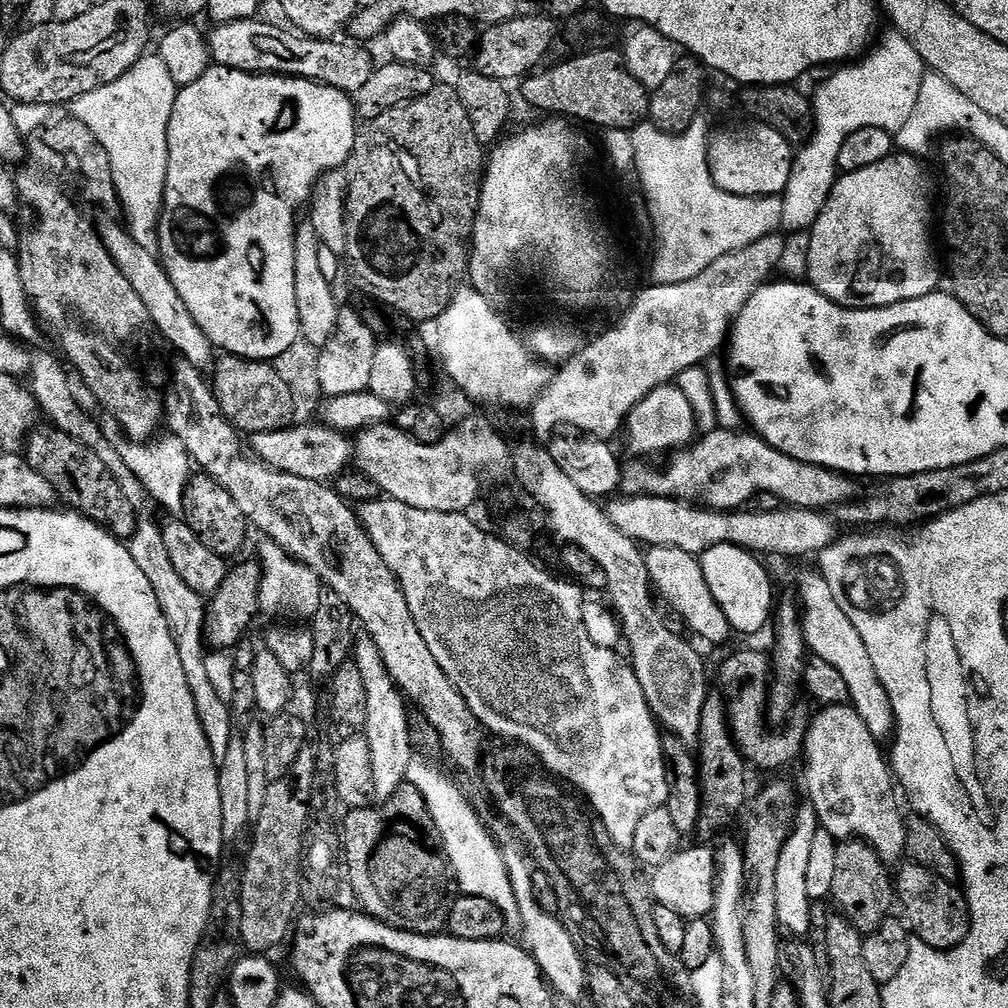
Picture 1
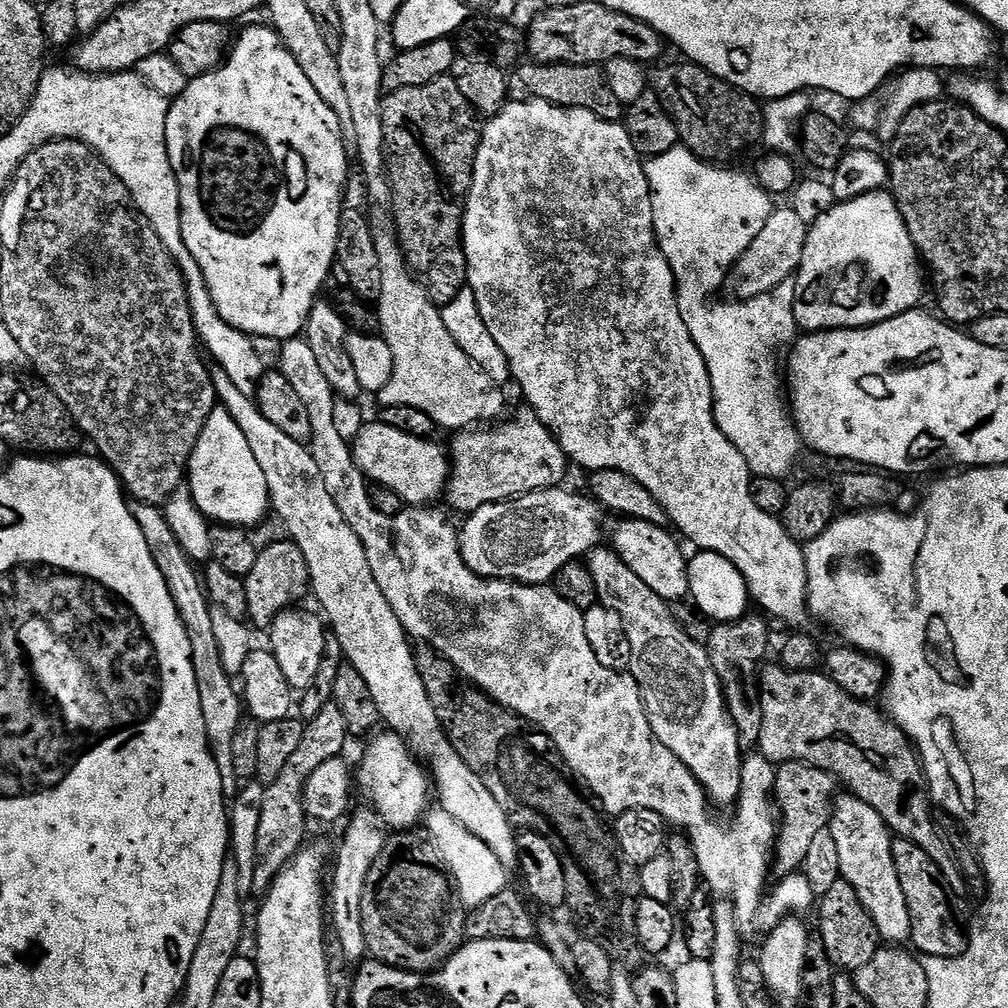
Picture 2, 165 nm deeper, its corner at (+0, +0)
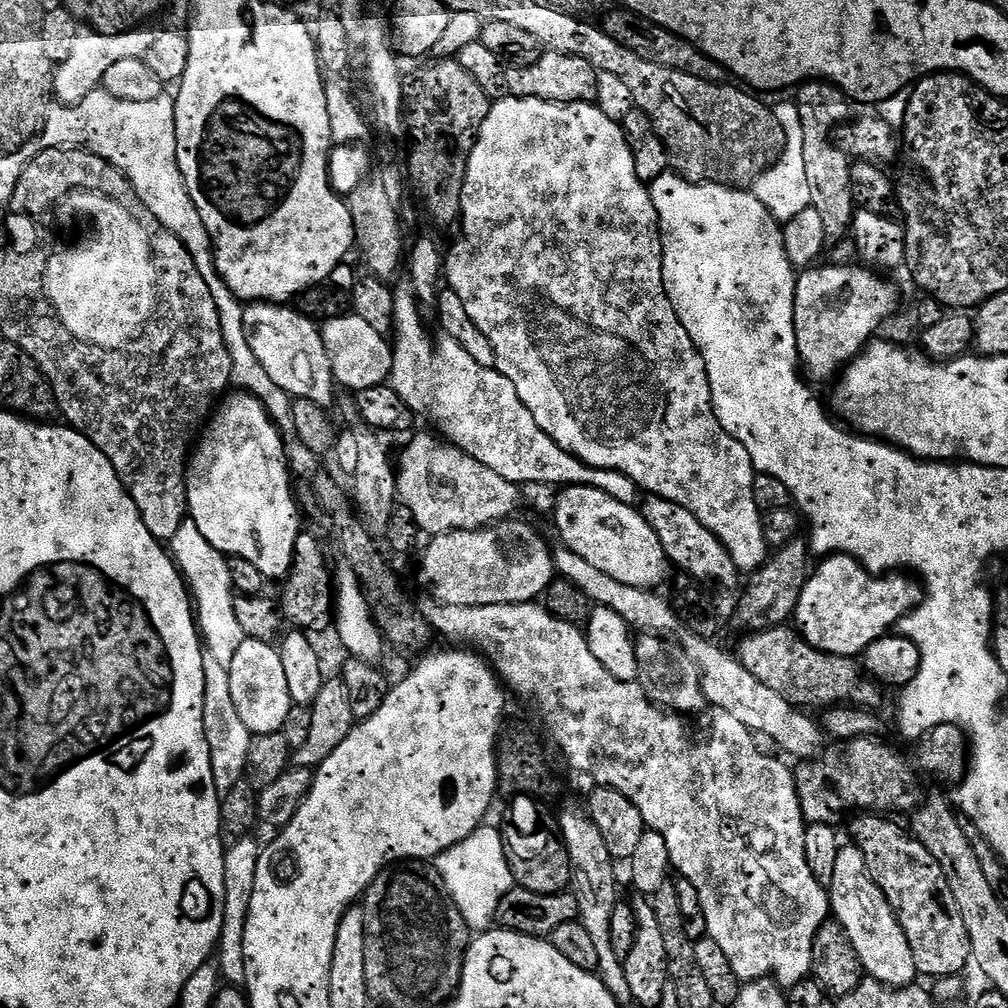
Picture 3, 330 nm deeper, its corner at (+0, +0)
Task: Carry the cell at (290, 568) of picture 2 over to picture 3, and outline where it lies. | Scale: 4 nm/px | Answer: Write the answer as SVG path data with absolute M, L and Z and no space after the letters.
M301 531L296 543L296 554L286 579L283 581L284 593L278 596L280 611L289 625L300 630L324 632L334 624L334 576L328 572L328 556L324 548L308 533Z

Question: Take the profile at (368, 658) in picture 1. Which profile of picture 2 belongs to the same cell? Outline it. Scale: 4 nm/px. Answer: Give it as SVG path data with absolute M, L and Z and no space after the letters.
M355 812L347 821L348 829L344 832L340 853L337 856L335 853L332 876L330 872L330 928L338 942L342 942L342 950L349 962L363 961L368 951L366 933L362 930L362 894L366 890L366 874L370 874L370 866L374 866L378 854L382 854L386 839L386 825L379 812Z

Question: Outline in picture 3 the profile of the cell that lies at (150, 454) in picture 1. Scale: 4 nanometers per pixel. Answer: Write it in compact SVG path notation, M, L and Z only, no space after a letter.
M191 518L178 526L178 534L170 542L170 555L180 575L183 576L185 585L194 601L194 615L198 621L198 631L202 637L203 647L223 668L228 668L234 662L234 654L238 646L246 639L237 615L234 614L234 602L237 593L232 586L230 570L228 569L229 557L223 552L214 550L210 542L206 542L202 530L194 526Z

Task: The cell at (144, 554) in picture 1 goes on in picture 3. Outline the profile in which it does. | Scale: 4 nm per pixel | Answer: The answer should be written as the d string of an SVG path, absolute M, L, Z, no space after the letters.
M207 651L204 652L204 681L206 694L202 698L202 726L206 730L206 742L210 746L210 766L214 770L214 786L217 792L223 794L234 790L234 786L238 786L238 782L245 779L253 735L250 730L246 730L246 725L234 706L227 668L223 668L214 659L214 654Z

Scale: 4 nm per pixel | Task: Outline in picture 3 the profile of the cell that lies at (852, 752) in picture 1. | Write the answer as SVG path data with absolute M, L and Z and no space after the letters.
M845 843L838 850L838 859L834 865L834 878L832 883L827 885L826 891L830 901L831 915L834 917L835 923L841 924L846 930L848 941L852 943L854 950L858 950L860 965L864 967L865 973L871 979L889 984L891 988L909 987L915 981L912 979L917 979L918 976L914 966L914 954L910 950L910 942L906 942L906 934L898 922L896 911L886 898L886 894L882 894L882 890L874 882L874 878L870 878L870 870L866 870L866 858L862 854L862 850L855 844Z

